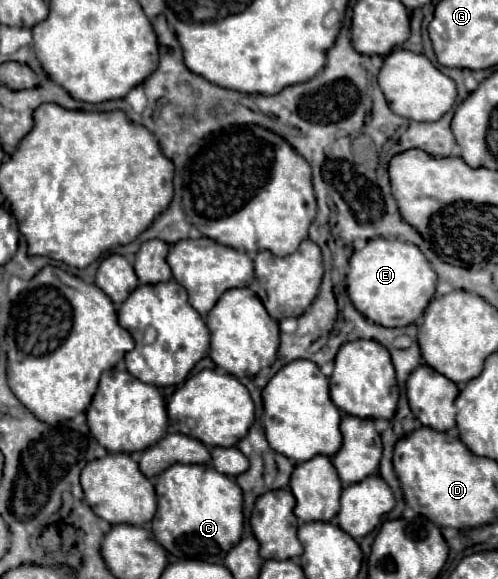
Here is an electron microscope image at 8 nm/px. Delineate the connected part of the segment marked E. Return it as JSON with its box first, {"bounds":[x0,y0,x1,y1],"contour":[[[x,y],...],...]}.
{"bounds":[346,238,436,328],"contour":[[[372,238],[362,250],[354,250],[346,284],[348,296],[360,314],[380,326],[396,328],[408,326],[424,314],[434,296],[436,278],[434,268],[418,246],[396,238]]]}

